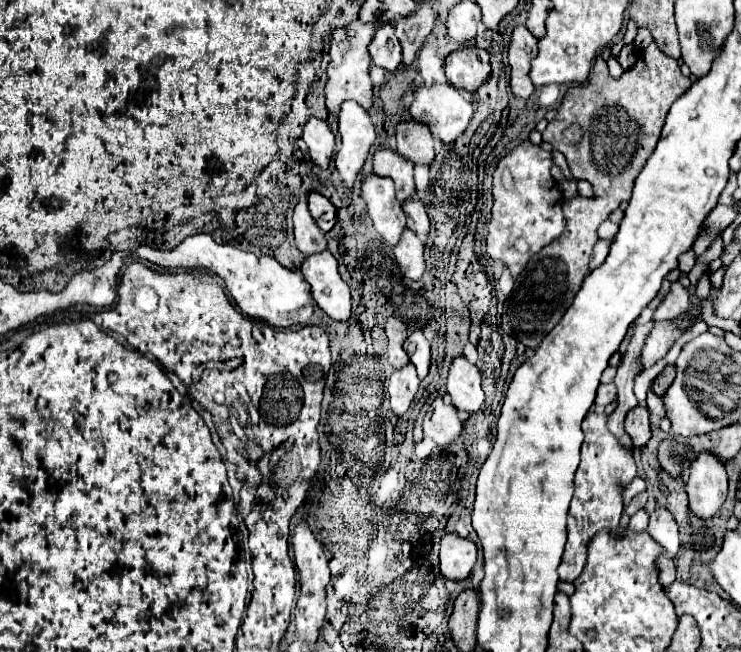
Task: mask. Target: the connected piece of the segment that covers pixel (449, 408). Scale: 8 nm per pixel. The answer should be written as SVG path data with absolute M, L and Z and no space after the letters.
M441 400L437 408L423 420L425 436L433 438L439 448L445 448L449 442L453 442L461 434L461 430L463 420L449 400Z

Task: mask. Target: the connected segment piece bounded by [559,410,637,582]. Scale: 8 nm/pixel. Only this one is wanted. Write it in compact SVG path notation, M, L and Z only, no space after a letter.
M597 410L589 412L583 420L585 442L581 448L581 464L575 474L575 496L571 500L569 516L567 516L567 546L563 554L563 562L559 566L559 578L563 582L573 582L583 566L585 566L585 550L587 542L603 528L615 530L619 526L619 518L623 512L623 490L637 476L637 464L633 452L619 442L607 428L609 414Z

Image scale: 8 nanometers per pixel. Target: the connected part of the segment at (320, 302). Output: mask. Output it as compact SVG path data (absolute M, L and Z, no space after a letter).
M329 250L305 256L301 272L311 284L311 294L317 306L333 320L349 320L351 294L349 286L337 272L335 256Z

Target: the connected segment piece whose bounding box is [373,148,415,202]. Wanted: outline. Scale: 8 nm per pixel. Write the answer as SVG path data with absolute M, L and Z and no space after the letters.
M379 148L373 154L373 172L377 176L393 178L397 198L401 202L411 198L415 184L413 184L413 164L407 158L403 158L401 154L397 154L391 148Z

